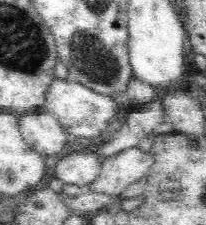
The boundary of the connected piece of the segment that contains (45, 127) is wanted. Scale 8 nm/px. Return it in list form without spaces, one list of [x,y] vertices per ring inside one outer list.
[[[45,110],[20,115],[18,124],[23,139],[43,157],[59,153],[68,141],[61,124]]]

